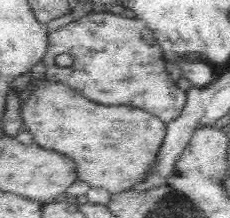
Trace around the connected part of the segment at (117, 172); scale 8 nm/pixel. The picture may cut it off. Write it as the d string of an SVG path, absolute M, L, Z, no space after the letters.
M41 83L32 93L26 94L22 103L20 118L25 123L26 129L33 134L33 140L35 144L42 146L47 150L53 150L59 154L69 156L76 164L76 180L81 182L87 182L89 186L93 188L104 188L109 194L115 195L116 193L122 193L133 189L139 183L142 183L147 175L150 175L151 169L156 163L159 151L162 149L163 141L166 137L166 123L156 118L154 115L149 115L147 112L140 110L139 107L132 106L103 106L95 104L95 102L89 102L83 95L77 94L75 90L63 83Z

